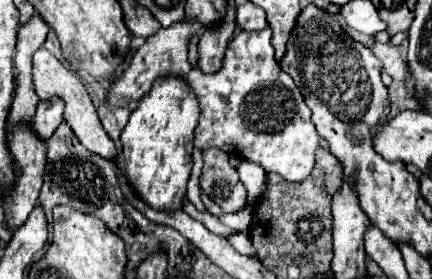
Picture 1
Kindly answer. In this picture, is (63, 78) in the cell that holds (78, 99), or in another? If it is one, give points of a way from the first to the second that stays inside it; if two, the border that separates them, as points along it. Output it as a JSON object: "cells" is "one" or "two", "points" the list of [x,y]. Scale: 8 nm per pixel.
{"cells":"one","points":[[75,88]]}

